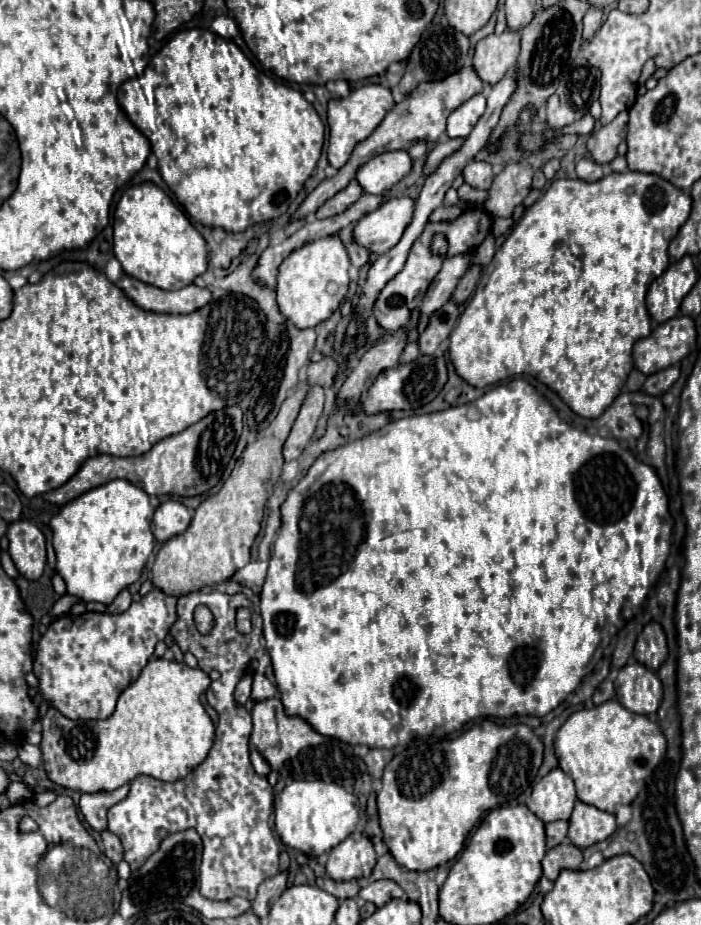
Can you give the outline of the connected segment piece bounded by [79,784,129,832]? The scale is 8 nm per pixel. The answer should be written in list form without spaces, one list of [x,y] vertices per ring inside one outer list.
[[[129,784],[113,790],[113,792],[95,792],[95,794],[81,794],[79,808],[85,816],[85,820],[91,824],[93,830],[103,832],[107,828],[107,810],[115,802],[123,800],[127,796]]]

